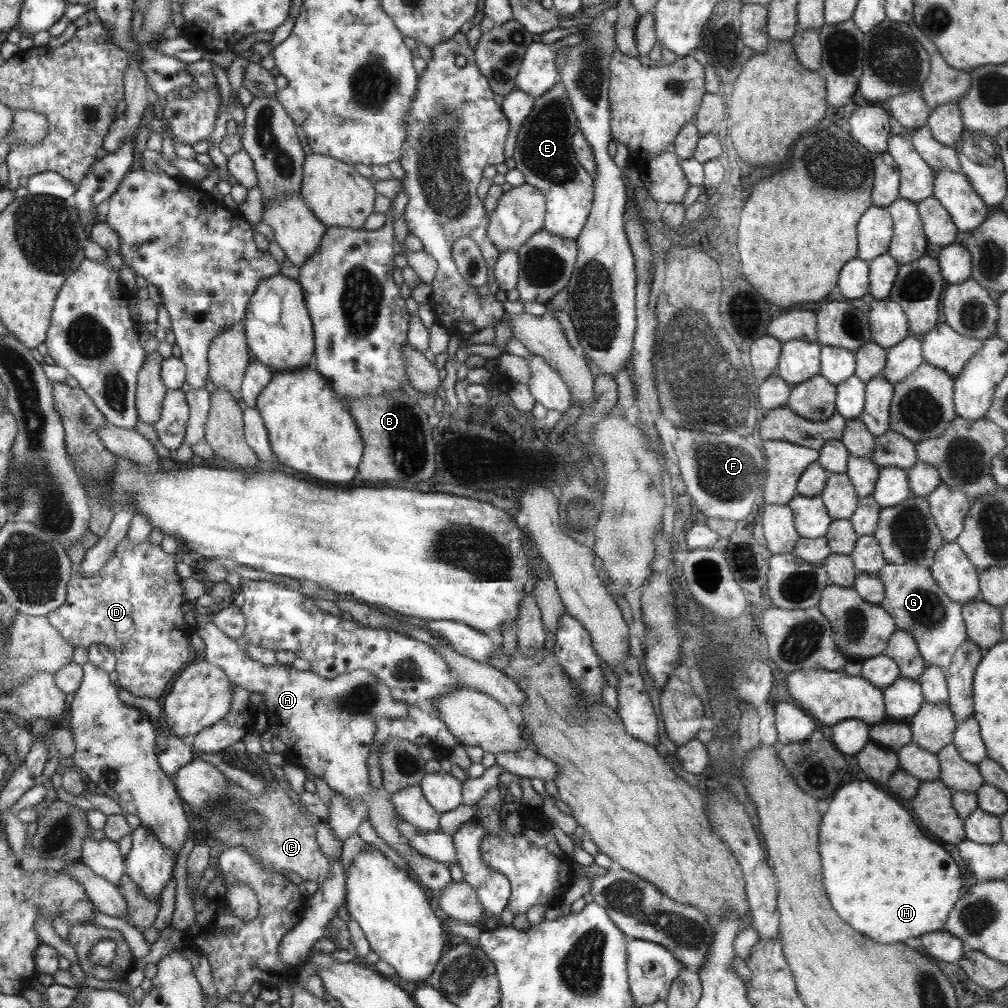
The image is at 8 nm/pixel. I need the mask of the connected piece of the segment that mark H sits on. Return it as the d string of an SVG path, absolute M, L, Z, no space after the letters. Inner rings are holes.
M852 782L834 792L824 824L820 824L820 848L824 848L824 880L828 880L828 896L832 896L836 912L852 928L880 944L904 942L912 936L942 930L960 898L960 866L942 846L928 840L914 818L894 798L878 790L874 782Z

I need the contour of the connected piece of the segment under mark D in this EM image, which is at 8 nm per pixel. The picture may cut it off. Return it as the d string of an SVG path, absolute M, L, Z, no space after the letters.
M127 538L100 573L87 576L82 573L81 565L76 565L74 578L69 583L69 600L49 614L51 623L75 646L84 646L88 650L95 644L110 646L119 660L119 686L135 697L160 699L160 694L164 694L172 676L198 659L199 654L193 650L189 641L194 626L184 622L184 595L180 576L176 574L176 560L174 555L168 556L160 544L152 544L149 540L136 544Z

